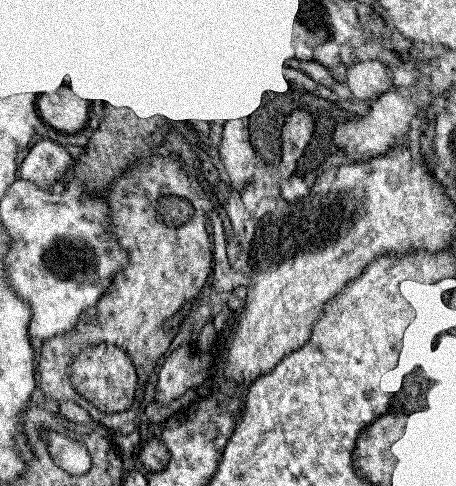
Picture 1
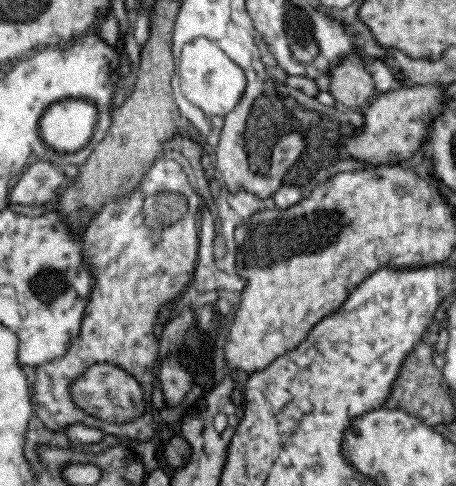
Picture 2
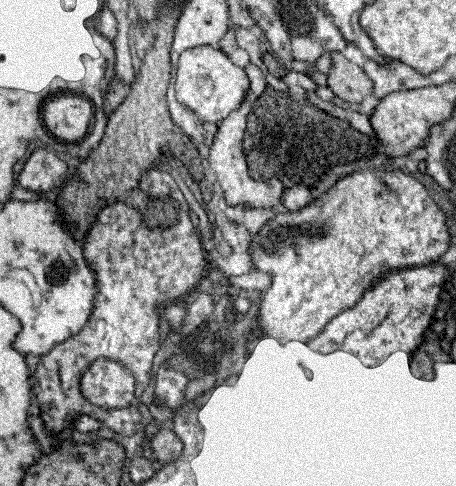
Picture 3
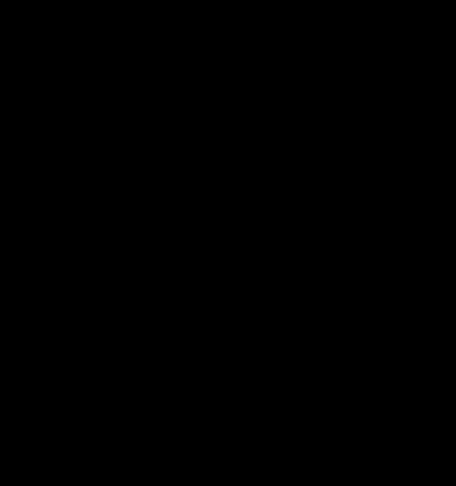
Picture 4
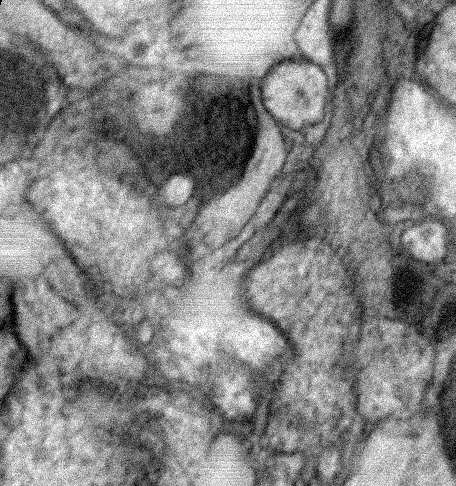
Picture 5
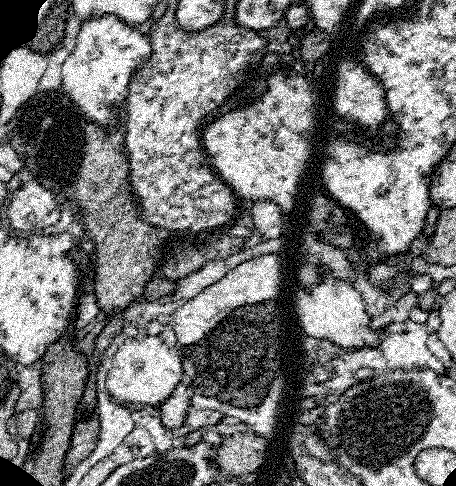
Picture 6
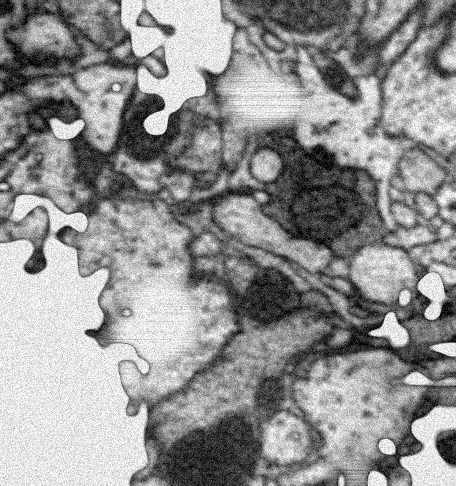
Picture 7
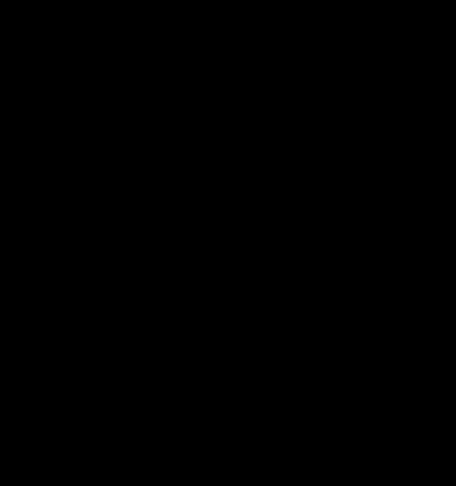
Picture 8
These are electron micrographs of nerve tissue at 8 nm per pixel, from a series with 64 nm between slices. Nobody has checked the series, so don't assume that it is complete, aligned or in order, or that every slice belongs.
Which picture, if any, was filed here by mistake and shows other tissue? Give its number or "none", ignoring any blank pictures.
none

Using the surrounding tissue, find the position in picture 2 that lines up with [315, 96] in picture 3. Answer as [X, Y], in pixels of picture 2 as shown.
[309, 98]

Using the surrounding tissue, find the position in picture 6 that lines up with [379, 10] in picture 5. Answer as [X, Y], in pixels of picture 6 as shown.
[40, 435]

